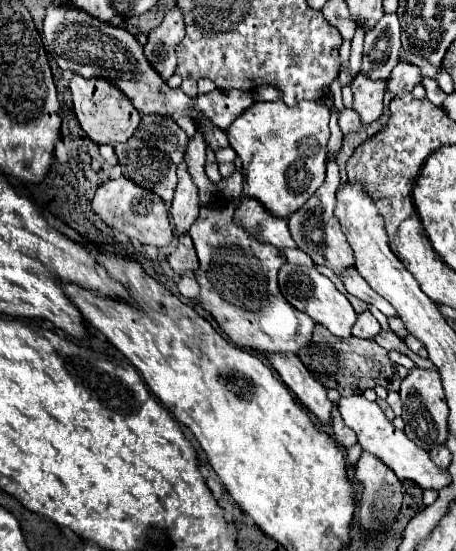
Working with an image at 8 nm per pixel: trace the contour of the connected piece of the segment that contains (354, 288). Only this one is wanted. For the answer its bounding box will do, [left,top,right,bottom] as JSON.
[335,267,397,317]

